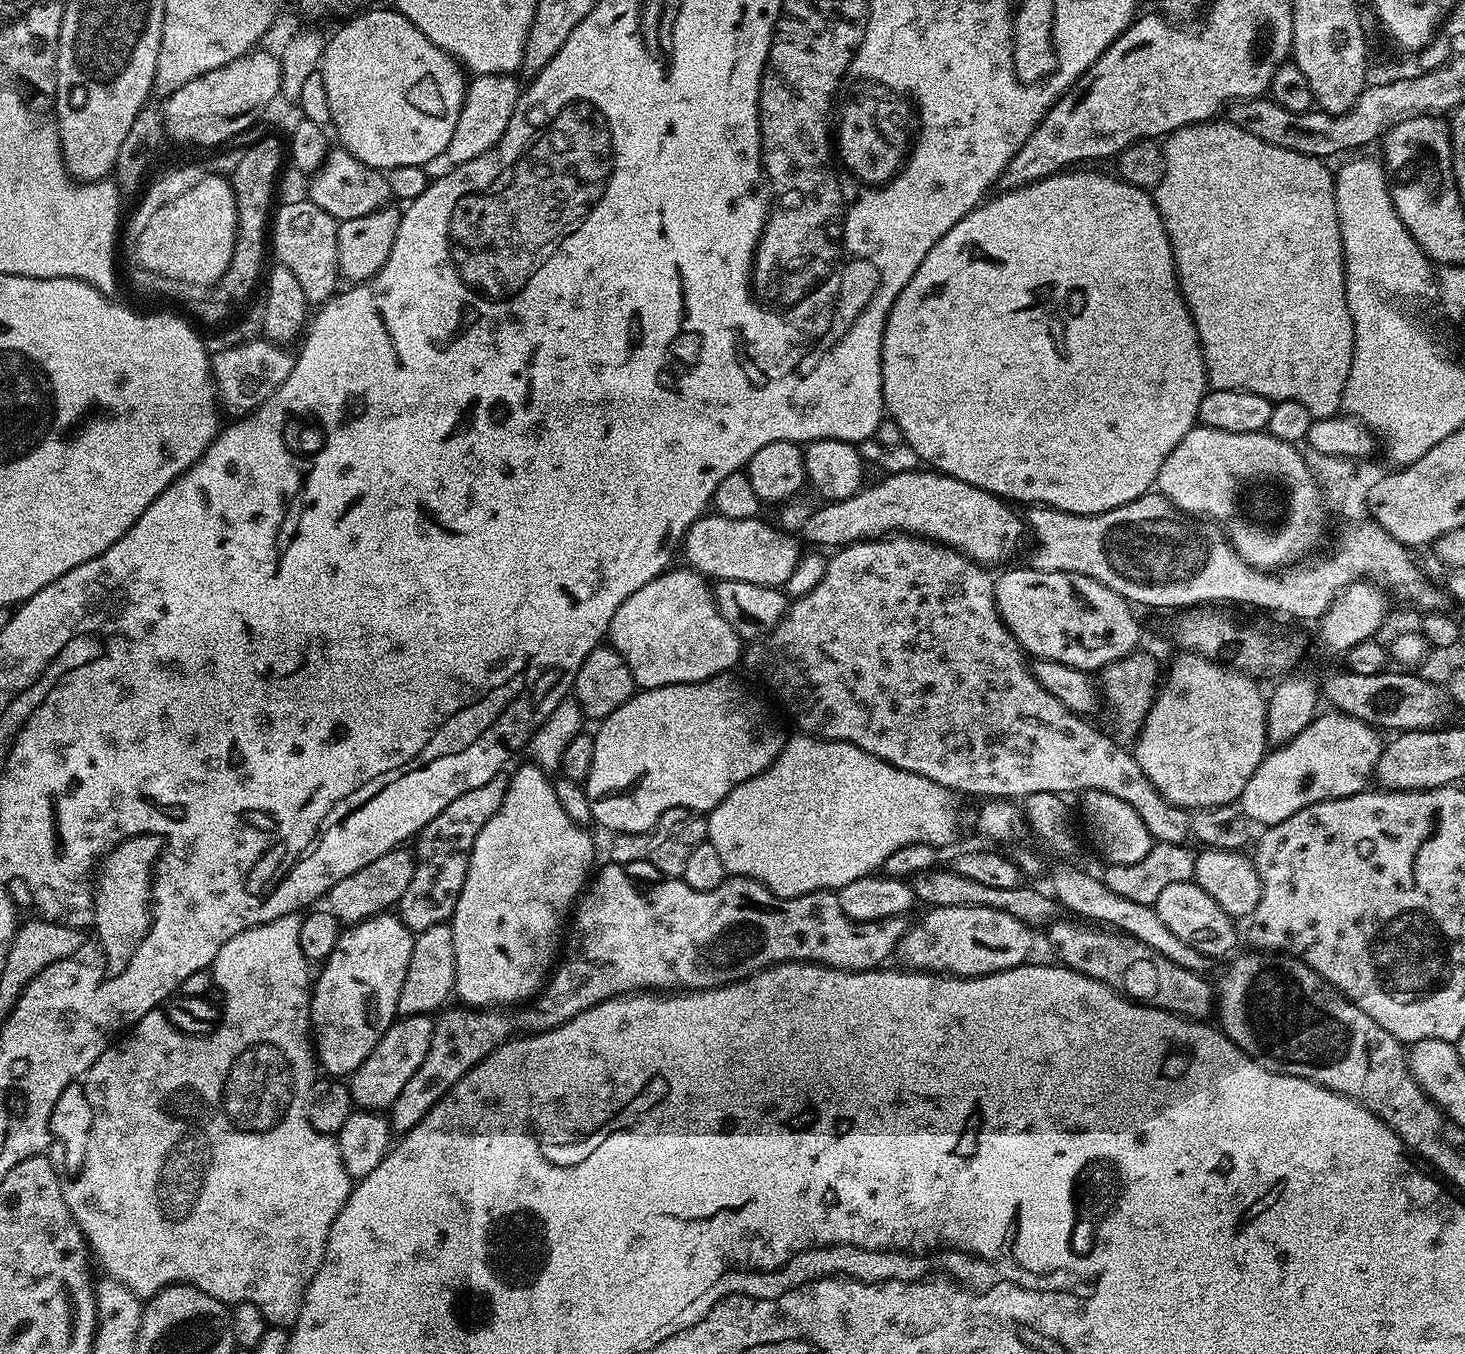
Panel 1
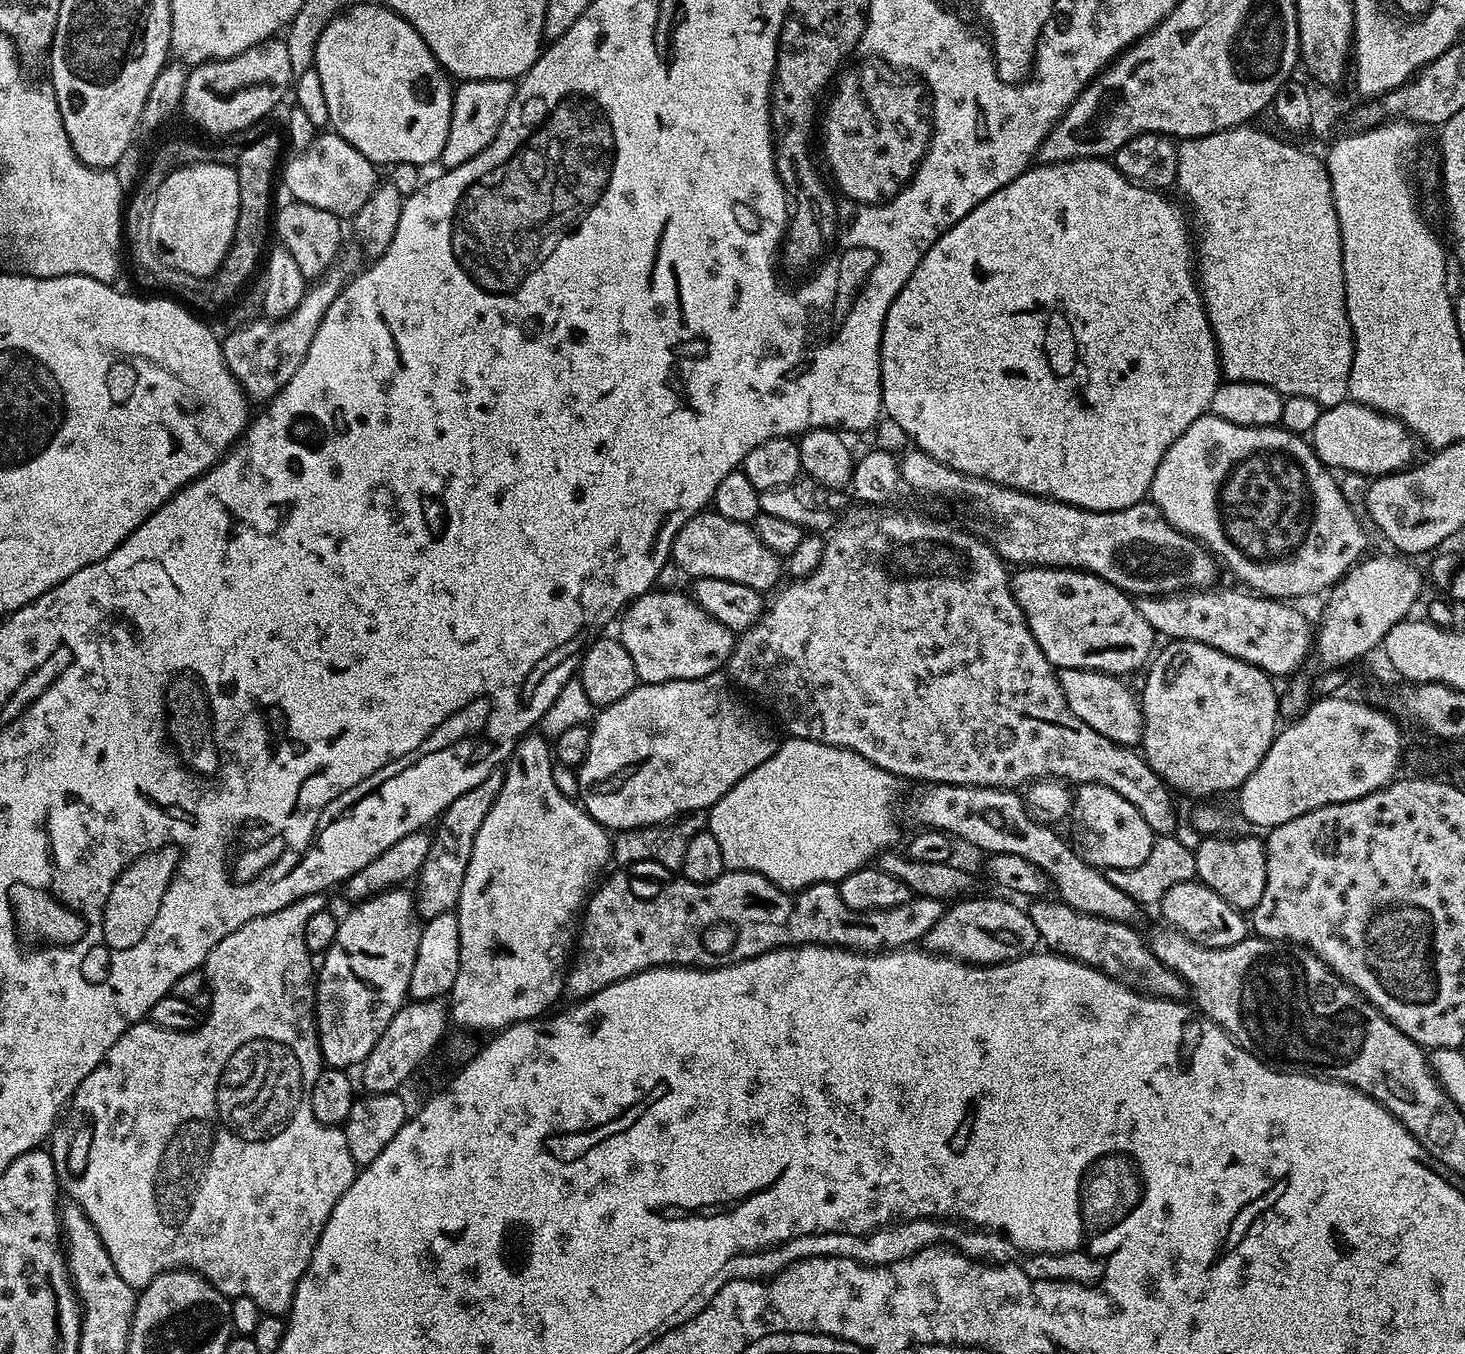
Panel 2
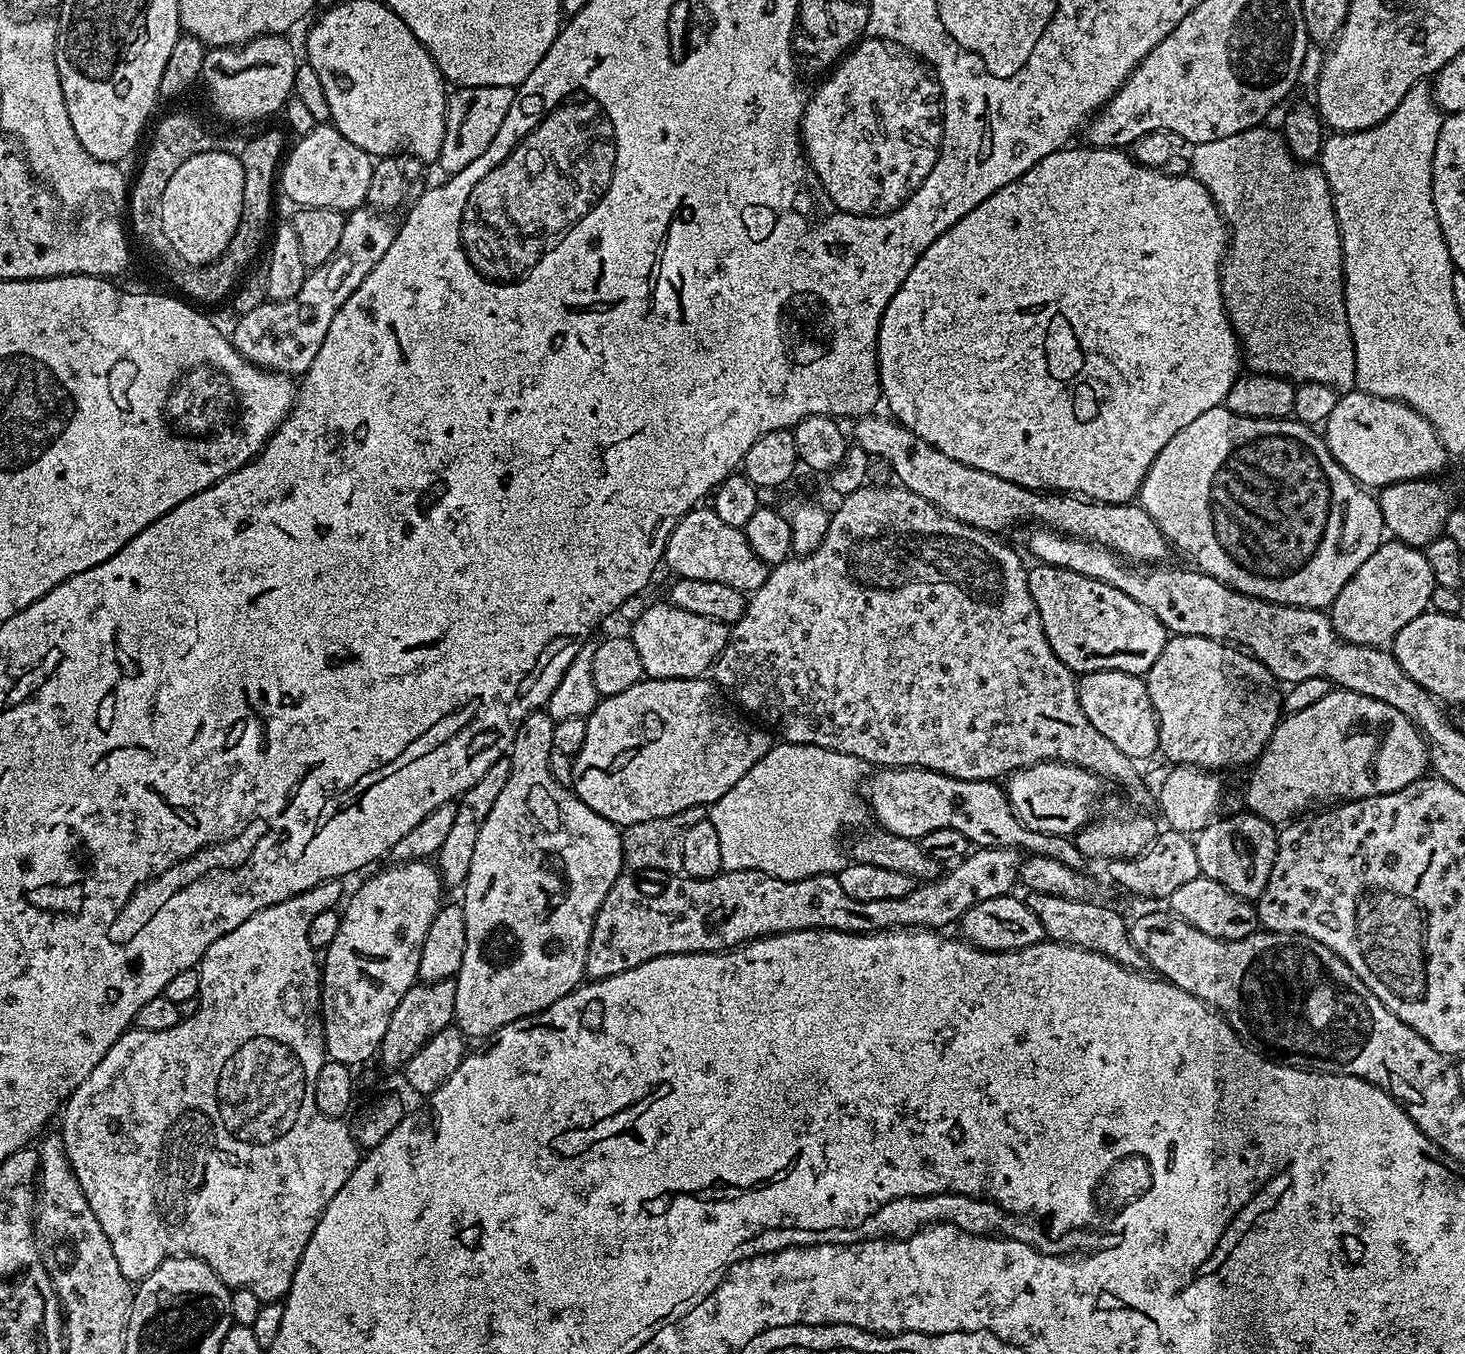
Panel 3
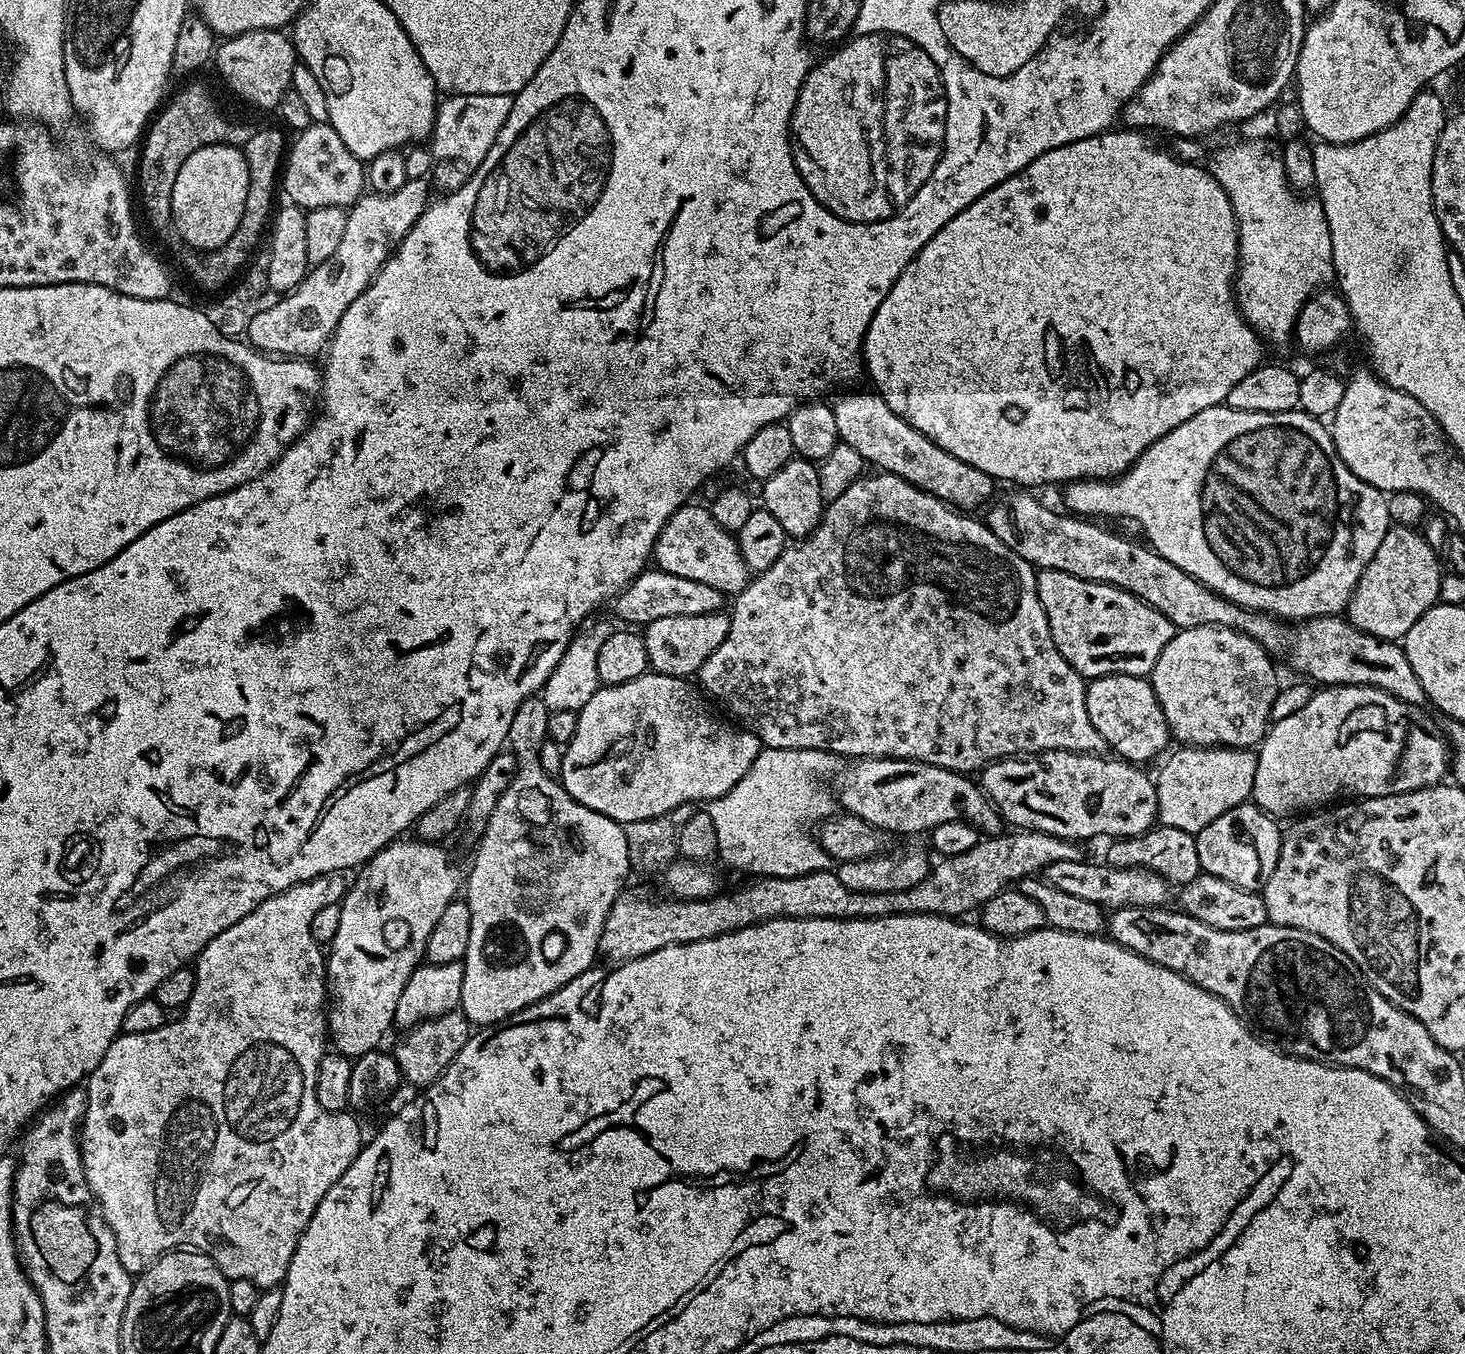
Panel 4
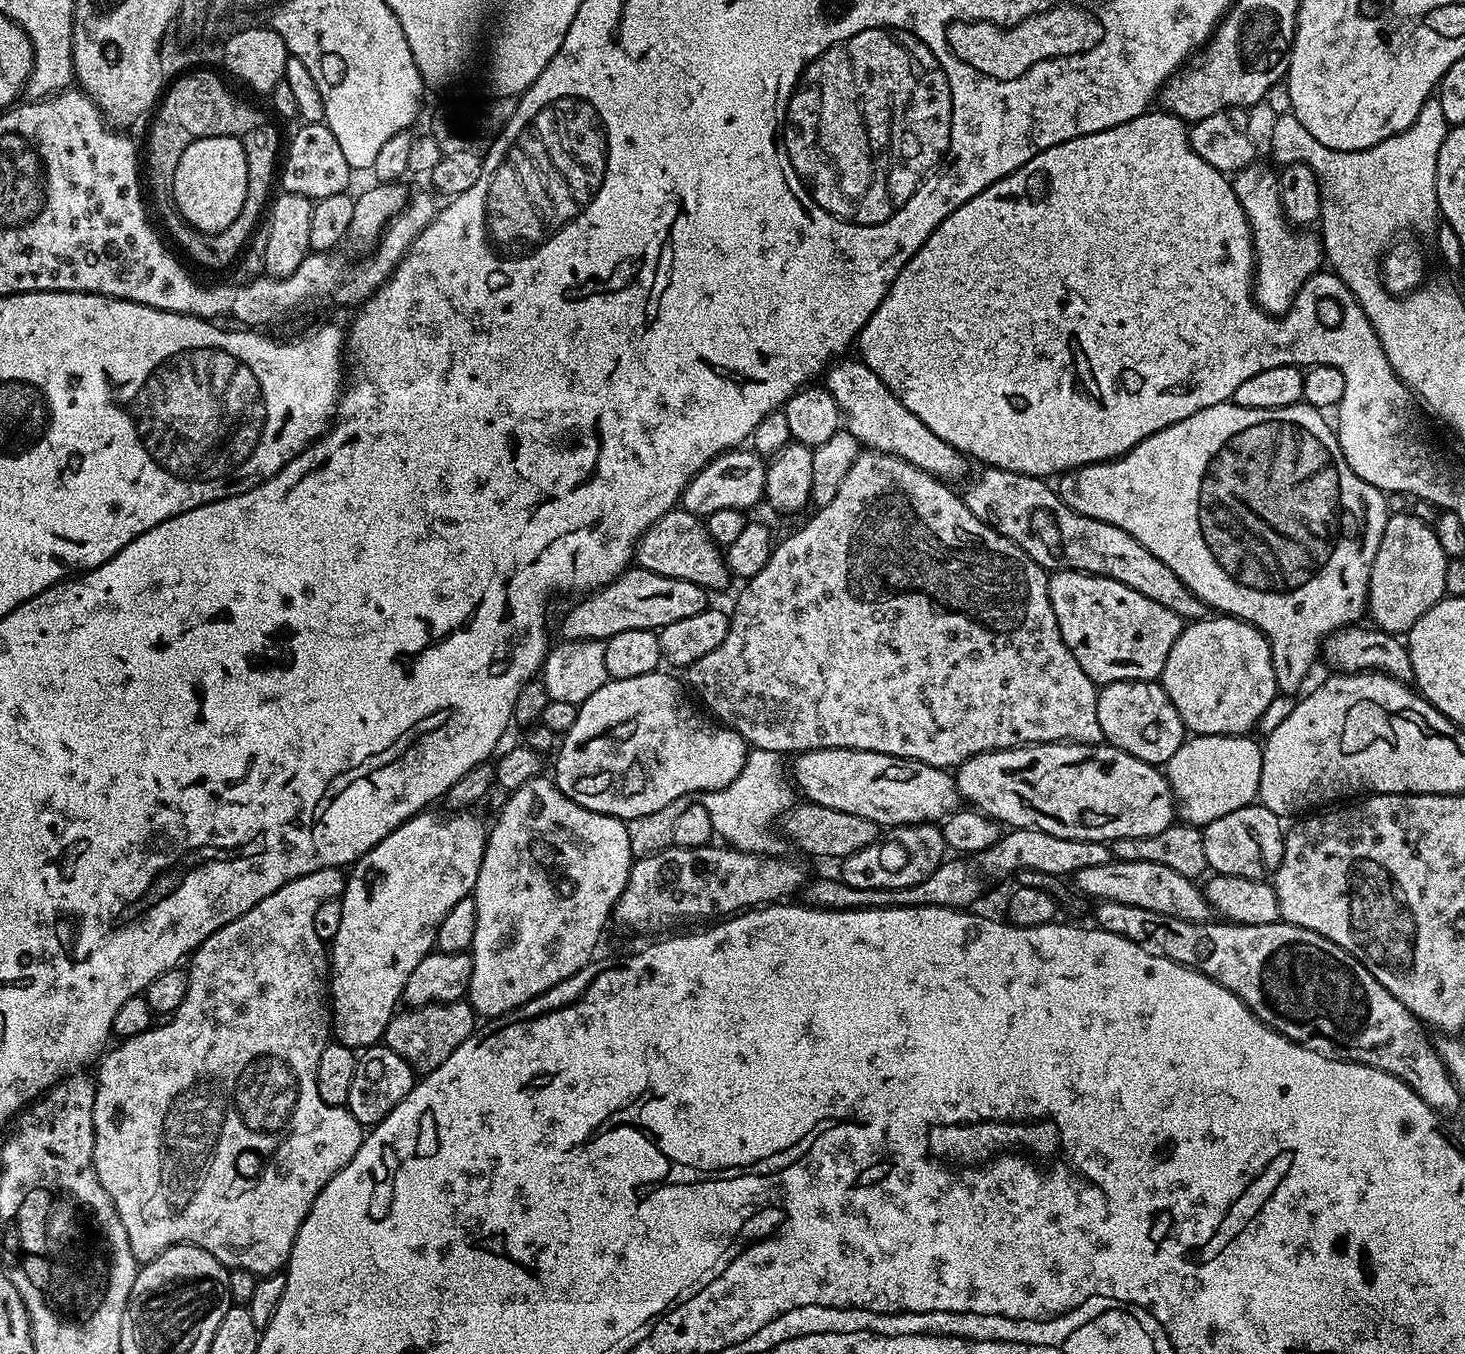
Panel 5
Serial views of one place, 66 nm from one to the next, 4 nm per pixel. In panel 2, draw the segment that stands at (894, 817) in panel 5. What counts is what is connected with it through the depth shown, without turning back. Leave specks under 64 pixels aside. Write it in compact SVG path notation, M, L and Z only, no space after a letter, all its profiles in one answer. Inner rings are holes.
M925 783L916 792L912 805L908 808L908 816L914 823L920 824L921 829L946 832L957 841L965 840L976 848L981 848L984 854L997 852L998 854L1018 854L1018 858L1026 858L1026 862L1034 862L1034 866L1041 868L1048 876L1051 885L1060 891L1059 899L1076 911L1088 915L1100 916L1102 919L1117 920L1123 924L1132 924L1135 916L1142 912L1141 905L1131 900L1114 882L1108 880L1101 869L1088 865L1072 849L1071 843L1062 835L1056 833L1055 827L1040 824L1028 815L1024 806L1023 795L1019 791L1007 788L983 788L982 786L958 786L957 784L929 784Z

